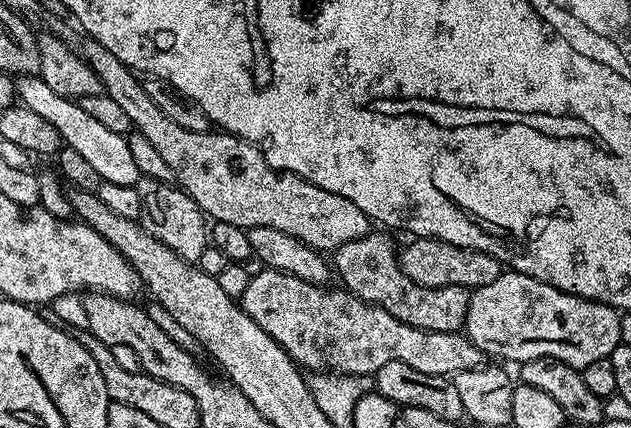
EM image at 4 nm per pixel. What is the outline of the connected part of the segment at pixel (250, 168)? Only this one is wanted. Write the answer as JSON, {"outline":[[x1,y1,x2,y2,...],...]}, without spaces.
{"outline":[[84,38,78,44,78,51,88,61,94,74,98,74,104,91,114,98,126,118,130,118,132,128,142,133,170,165,170,170,174,170,175,183,184,189,187,196,194,198,205,217,230,222,230,226,245,230,282,230,282,234,295,236,321,254,331,254,338,246,346,246,346,242,354,242,354,238,362,238,370,231,368,216,362,214,350,198,330,194,330,190,322,190,322,186,314,186,314,182,271,168,259,148,250,142,223,130,186,130,186,126,178,126,178,122,166,118,166,114,158,110,154,98,146,94,137,73,118,62,118,58,114,58,114,54,110,54,110,50,97,40]]}

